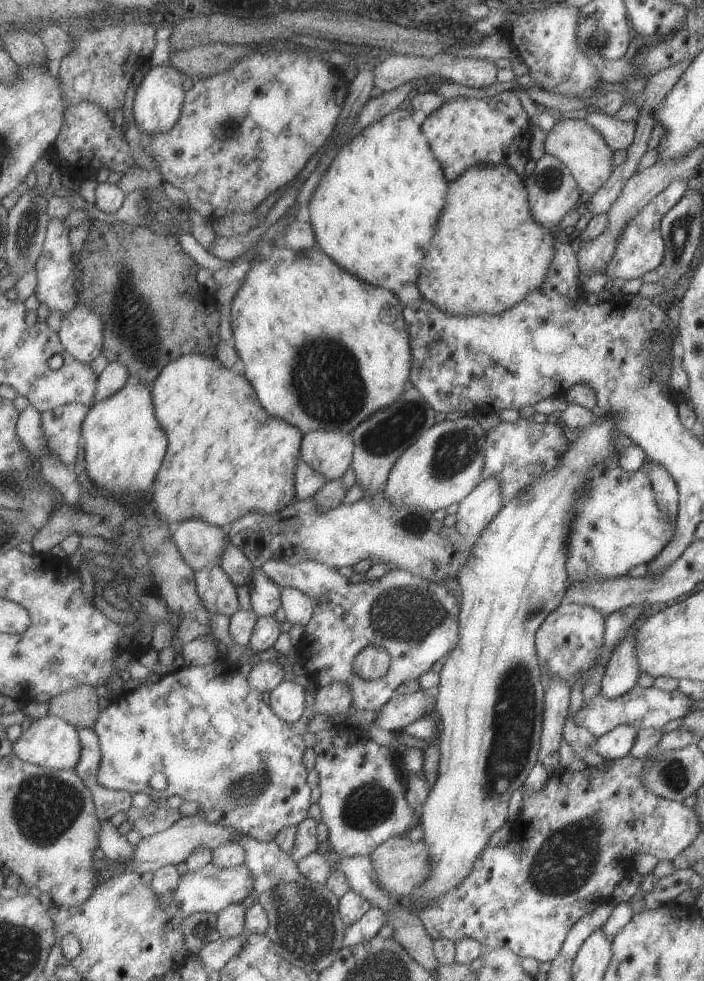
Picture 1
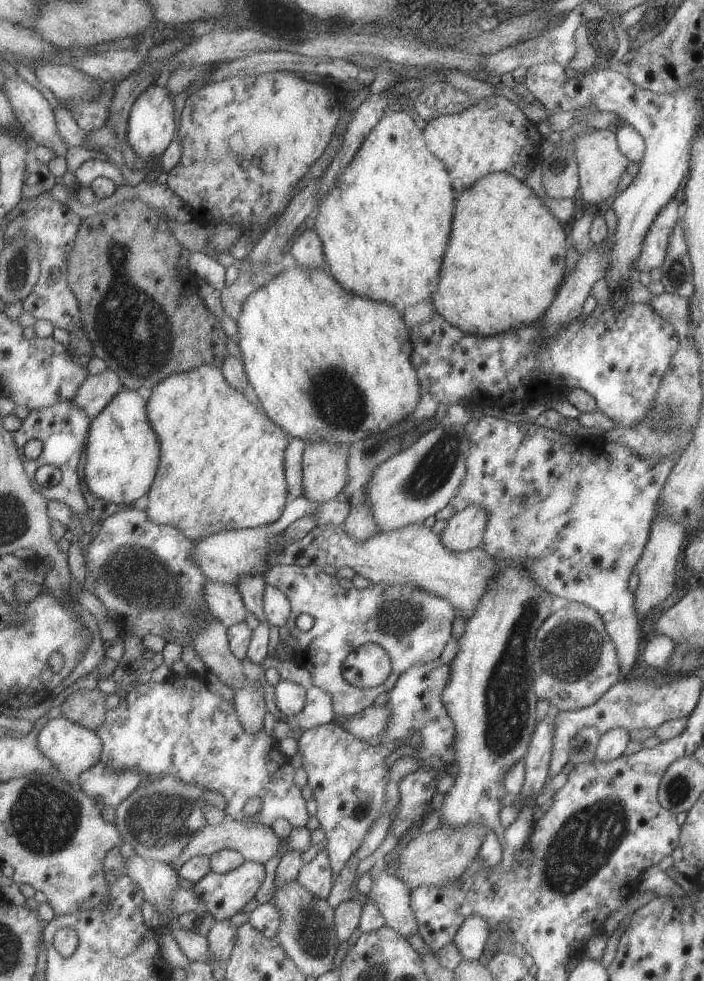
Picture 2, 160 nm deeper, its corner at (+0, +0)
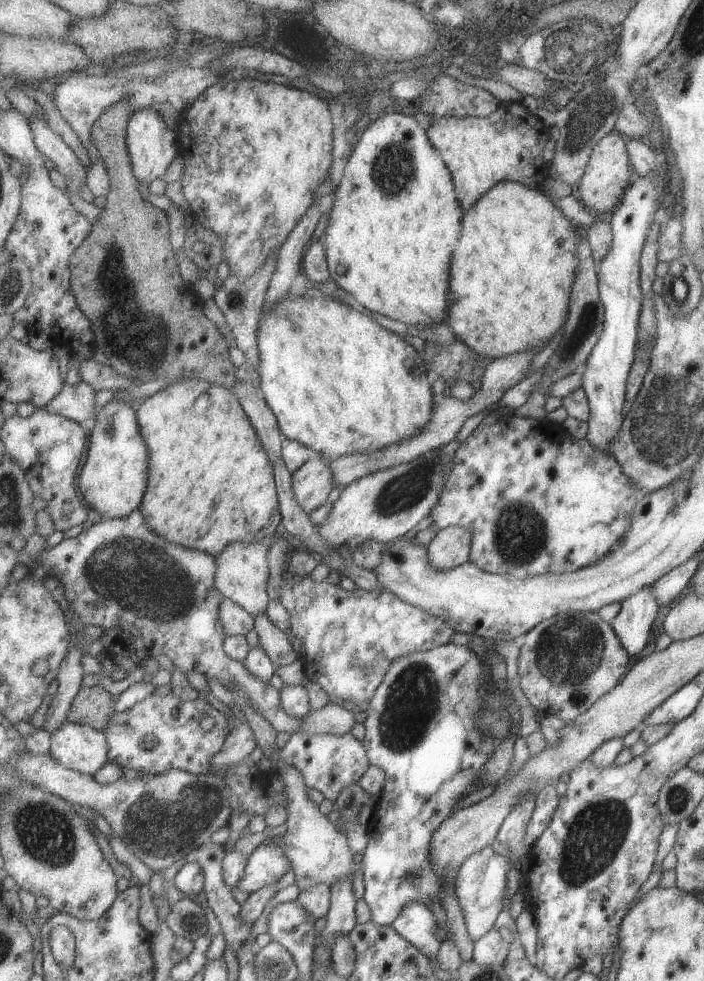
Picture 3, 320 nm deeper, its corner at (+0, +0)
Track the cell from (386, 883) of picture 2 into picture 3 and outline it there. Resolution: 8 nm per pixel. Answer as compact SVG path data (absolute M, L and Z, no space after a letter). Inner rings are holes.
M410 903L393 926L433 961L438 960L442 938L438 935L437 918L423 903Z

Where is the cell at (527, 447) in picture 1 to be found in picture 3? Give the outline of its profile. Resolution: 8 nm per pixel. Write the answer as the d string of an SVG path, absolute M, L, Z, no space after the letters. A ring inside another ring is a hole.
M513 414L507 419L482 422L459 445L454 457L456 460L454 471L448 478L446 489L442 490L438 503L430 512L430 517L439 529L453 525L465 527L473 535L470 562L487 572L503 575L510 579L524 579L545 573L565 573L582 566L589 566L598 558L604 557L604 554L607 554L623 538L629 526L633 505L640 497L639 491L630 484L629 479L623 474L621 467L611 454L596 451L587 442L587 439L575 439L559 423L551 423L547 419L537 421Z

